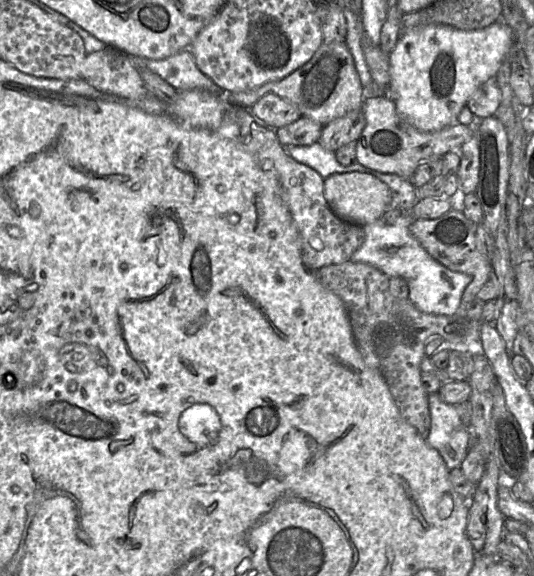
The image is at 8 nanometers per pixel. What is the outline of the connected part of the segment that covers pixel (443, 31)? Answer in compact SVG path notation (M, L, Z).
M502 21L476 30L429 24L403 33L389 55L390 88L398 114L424 132L455 124L476 89L496 75L514 43L512 28Z

